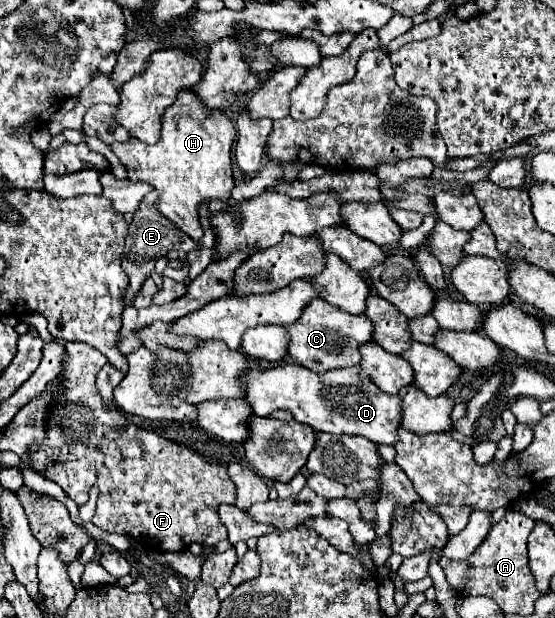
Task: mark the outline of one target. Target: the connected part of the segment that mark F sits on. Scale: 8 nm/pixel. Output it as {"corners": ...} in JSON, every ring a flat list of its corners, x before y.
{"corners":[[79,341,65,343,65,349,67,349,67,359,63,369,65,397,61,397,51,409,47,437,31,445,31,465,37,471,43,471,49,457,55,459,57,463,47,471,47,477,51,477,51,481,57,481,77,505,84,505,88,500,89,489,97,487,99,499,92,523,105,531,133,537,135,543,147,547,149,551,177,553,189,547,191,543,213,547,223,539,227,539,226,528,216,524,216,519,211,519,211,513,219,503,235,501,235,485,227,475,227,467,219,463,209,463,205,457,187,449,185,445,177,445,169,439,159,437,153,431,145,431,129,423,125,415,119,413,119,409,115,409,113,401,107,401,97,393,93,373,99,373,101,367,107,363,103,353]]}

